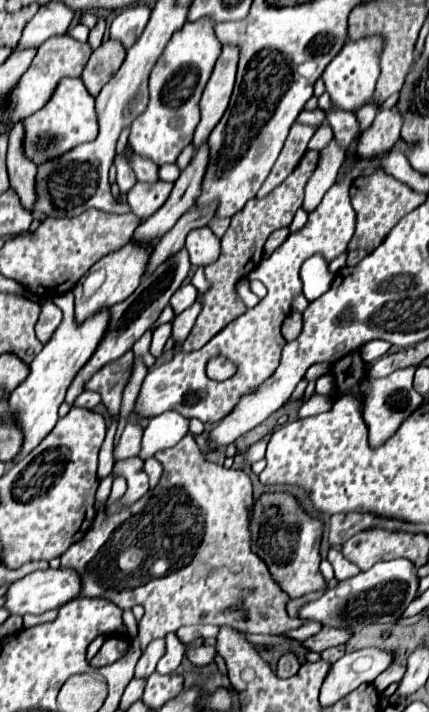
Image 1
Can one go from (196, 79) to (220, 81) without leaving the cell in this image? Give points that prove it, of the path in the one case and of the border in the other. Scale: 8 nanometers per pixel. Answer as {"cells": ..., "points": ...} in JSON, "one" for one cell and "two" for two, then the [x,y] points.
{"cells":"two","points":[[192,142],[195,129],[200,121],[200,98],[211,78],[215,63],[217,63],[217,59],[221,54],[222,44]]}

